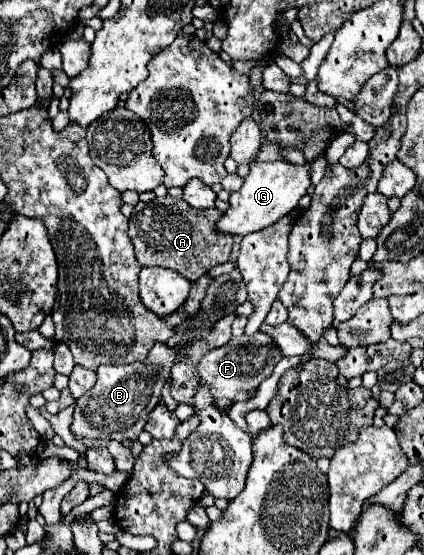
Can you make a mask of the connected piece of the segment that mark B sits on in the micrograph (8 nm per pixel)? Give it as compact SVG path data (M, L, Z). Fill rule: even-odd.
M189 337L181 341L177 349L169 347L167 343L155 343L151 347L151 353L147 355L147 361L143 363L101 365L97 369L95 387L79 401L75 401L75 413L71 425L73 435L89 439L115 439L115 441L137 439L147 423L149 413L161 401L161 391L165 381L171 377L171 367L181 359L185 343L191 341L195 339Z

